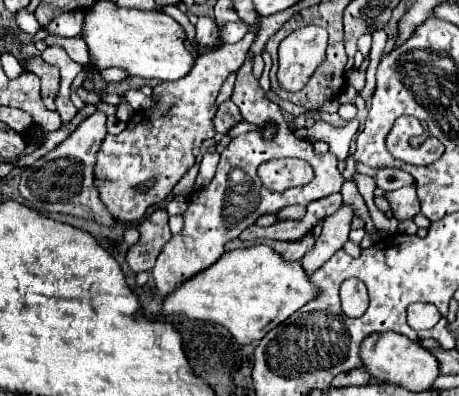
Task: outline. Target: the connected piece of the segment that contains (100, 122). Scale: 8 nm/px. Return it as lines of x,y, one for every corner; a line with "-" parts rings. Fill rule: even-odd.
95,111
61,145
57,145
53,151
49,151
33,165
29,165
29,169
21,175
19,191
31,203
33,209
41,213
67,213
67,215
91,219
105,227
117,225
117,221
99,201
99,193
93,185
95,153
101,147
103,137
107,135
105,123
107,123
107,115
103,111
-
61,159
69,159
69,161
61,161

